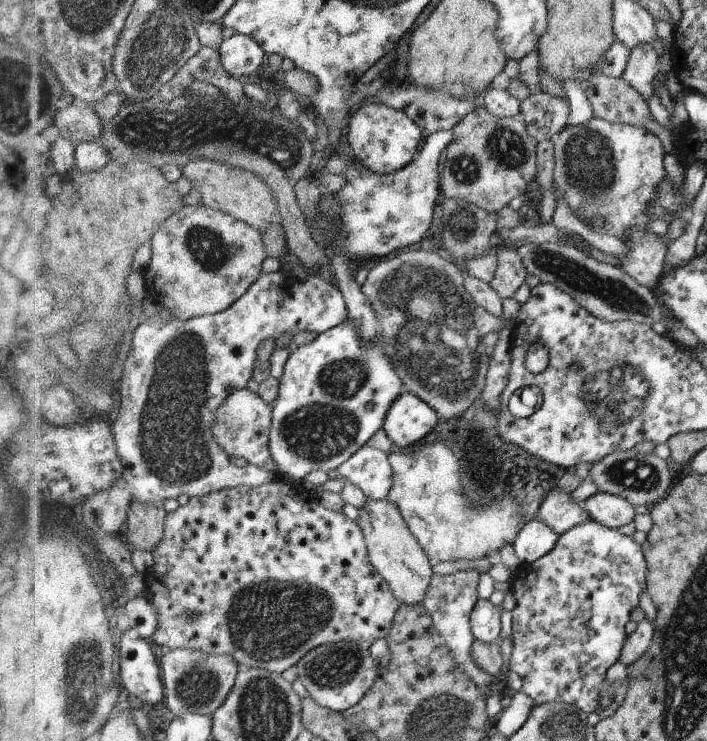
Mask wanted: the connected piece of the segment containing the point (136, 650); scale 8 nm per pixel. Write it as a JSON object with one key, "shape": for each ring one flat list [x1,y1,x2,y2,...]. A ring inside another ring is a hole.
{"shape":[[124,635,120,646,121,676,126,688,144,702,160,704,165,696,163,669,152,644]]}

